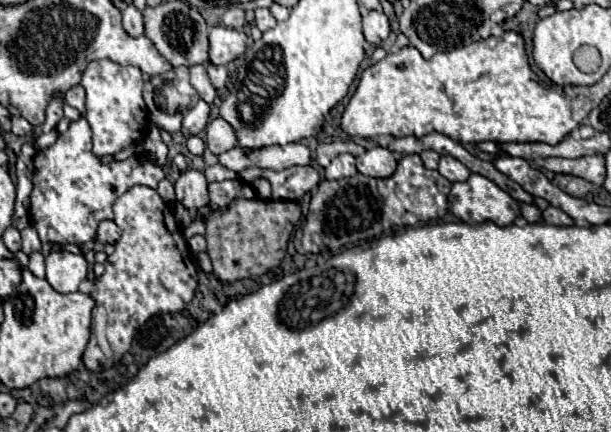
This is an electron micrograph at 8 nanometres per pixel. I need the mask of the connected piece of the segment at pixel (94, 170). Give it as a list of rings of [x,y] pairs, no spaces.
[[[85,118],[71,122],[53,146],[39,150],[33,158],[33,168],[29,216],[41,242],[71,242],[79,246],[95,238],[99,222],[113,218],[113,202],[121,194],[137,184],[157,188],[159,180],[165,178],[161,166],[143,154],[103,164],[91,150],[91,130]]]

